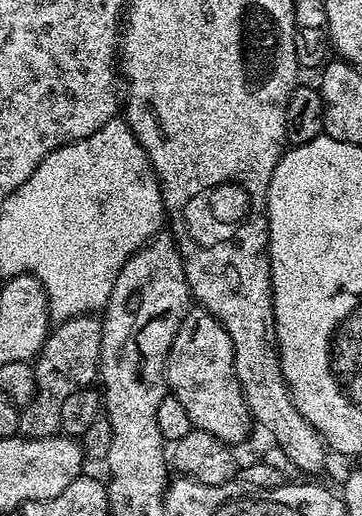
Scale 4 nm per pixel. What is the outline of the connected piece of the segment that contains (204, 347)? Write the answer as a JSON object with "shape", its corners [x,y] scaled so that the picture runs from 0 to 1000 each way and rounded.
{"shape":[[[530,595],[508,609],[464,682],[459,736],[472,767],[486,769],[492,781],[503,781],[503,791],[511,793],[514,804],[525,804],[525,820],[539,829],[569,835],[644,866],[660,864],[660,855],[680,853],[685,837],[702,831],[696,798],[685,793],[646,719],[646,672],[635,665],[635,649],[624,649],[624,634],[613,634],[613,626],[591,618],[580,603]]]}

